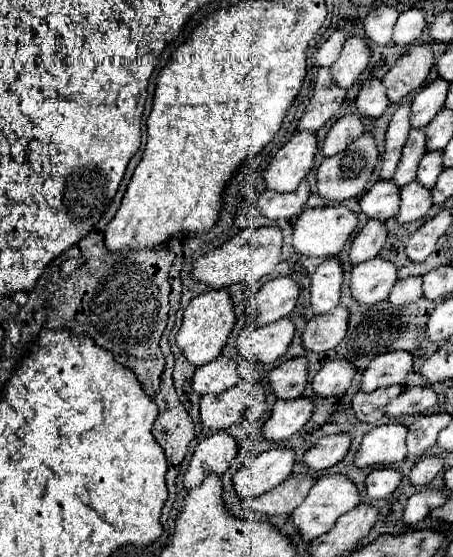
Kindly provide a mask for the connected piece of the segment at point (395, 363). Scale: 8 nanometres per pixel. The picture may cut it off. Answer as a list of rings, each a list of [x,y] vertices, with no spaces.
[[[391,351],[375,357],[363,373],[361,389],[375,391],[379,387],[389,387],[403,383],[407,373],[413,371],[413,355],[407,351]]]

